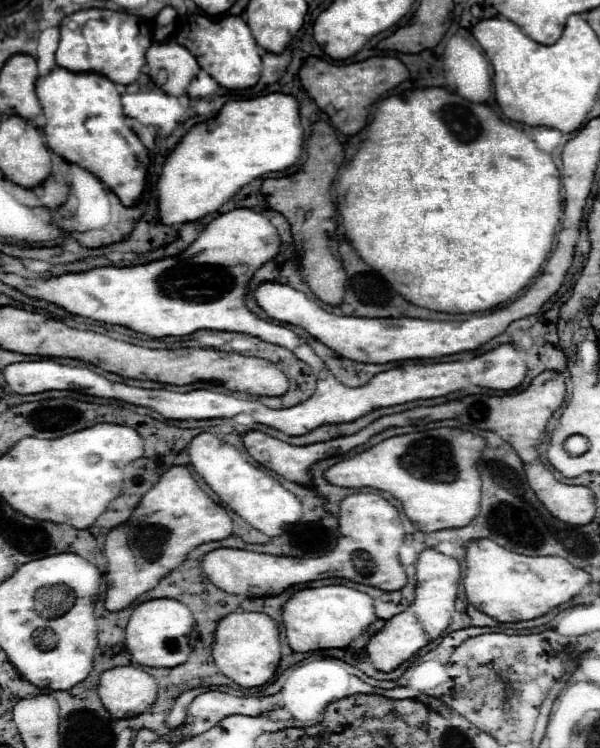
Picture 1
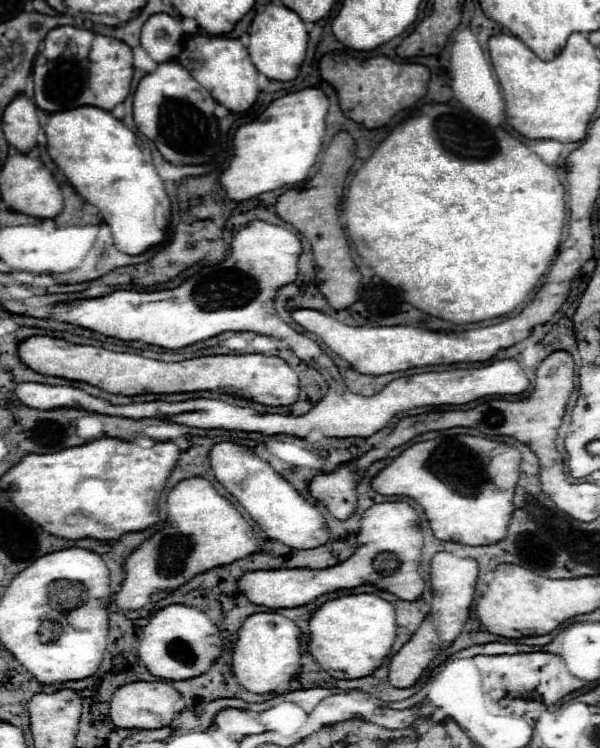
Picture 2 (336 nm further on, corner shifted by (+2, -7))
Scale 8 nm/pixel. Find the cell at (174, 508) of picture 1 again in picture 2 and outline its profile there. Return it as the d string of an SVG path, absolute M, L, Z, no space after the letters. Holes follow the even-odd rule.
M186 478L178 482L166 498L168 520L162 530L142 542L124 562L124 582L116 596L116 606L132 620L146 618L154 604L186 584L192 576L216 566L230 564L254 552L260 552L262 538L246 518L222 498L204 478Z

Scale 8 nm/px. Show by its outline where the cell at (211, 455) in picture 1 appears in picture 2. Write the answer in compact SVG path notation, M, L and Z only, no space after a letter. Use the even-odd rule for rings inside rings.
M218 442L210 450L210 466L216 480L240 502L240 506L268 538L296 550L326 544L328 530L320 510L310 504L298 490L294 490L292 484L286 482L278 472L274 472L272 466L260 460L252 450L234 442Z

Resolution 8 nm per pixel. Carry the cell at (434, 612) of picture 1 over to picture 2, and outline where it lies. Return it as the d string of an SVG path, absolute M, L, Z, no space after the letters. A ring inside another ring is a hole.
M438 552L430 564L430 584L432 584L432 608L428 616L422 620L420 628L412 634L412 638L392 656L388 666L388 682L394 688L412 686L424 668L432 662L432 658L446 646L450 646L460 634L464 622L468 620L468 610L474 598L474 586L478 576L478 564L470 558L456 558L450 552Z

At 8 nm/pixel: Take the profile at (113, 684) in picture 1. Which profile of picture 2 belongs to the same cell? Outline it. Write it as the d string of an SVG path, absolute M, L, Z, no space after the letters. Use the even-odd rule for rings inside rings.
M164 680L156 682L130 682L120 686L110 700L110 720L118 728L164 728L172 722L180 704L180 694Z

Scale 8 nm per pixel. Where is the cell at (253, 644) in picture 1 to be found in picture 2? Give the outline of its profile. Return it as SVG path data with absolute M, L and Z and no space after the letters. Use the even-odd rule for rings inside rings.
M260 612L244 620L238 630L238 640L232 652L232 670L236 680L250 692L268 694L276 692L282 684L290 682L300 670L300 630L298 626L278 612Z

